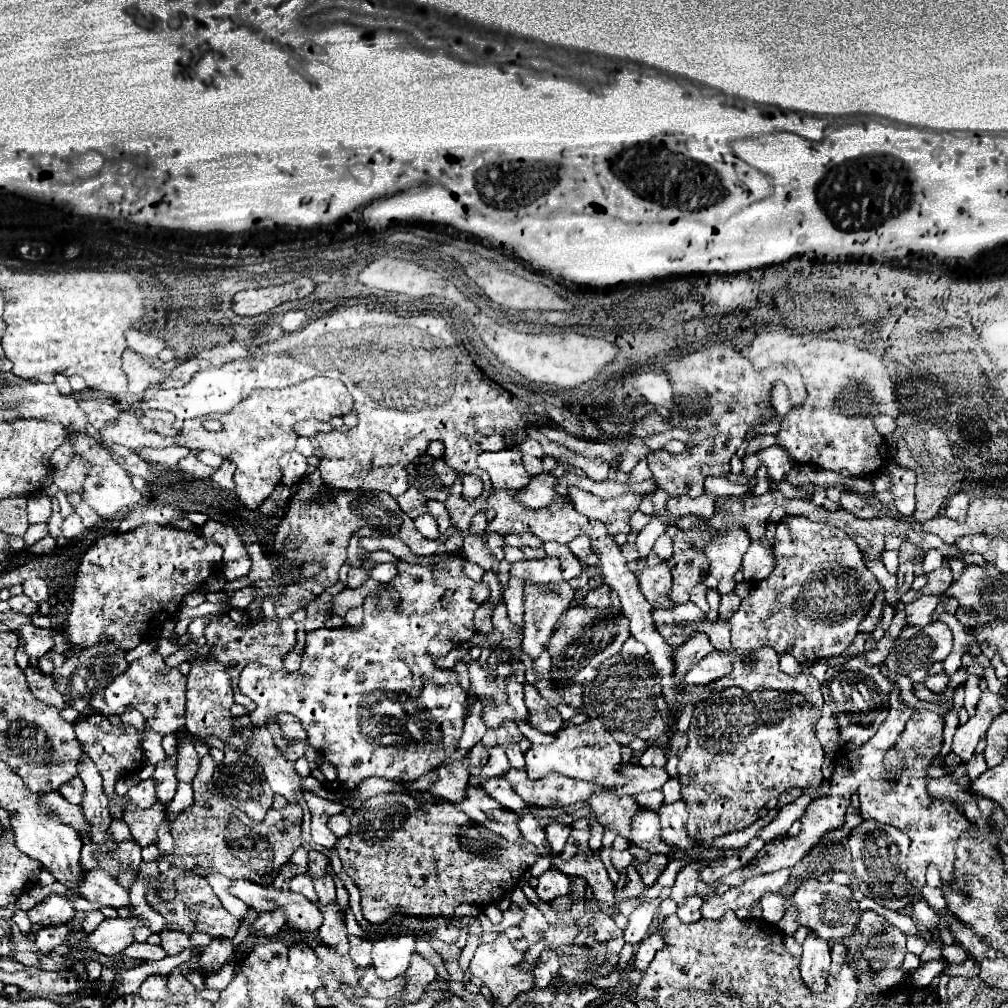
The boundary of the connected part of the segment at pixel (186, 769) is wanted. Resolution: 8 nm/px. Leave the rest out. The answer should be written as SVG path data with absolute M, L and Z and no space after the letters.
M177 734L177 764L175 764L175 774L183 782L193 782L197 768L199 768L199 756L195 752L193 740L185 734Z

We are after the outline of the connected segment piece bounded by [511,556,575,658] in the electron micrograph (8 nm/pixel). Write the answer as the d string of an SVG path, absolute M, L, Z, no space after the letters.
M545 556L539 560L523 560L515 562L511 566L511 576L517 576L523 580L523 606L525 606L525 618L523 618L523 642L521 650L527 652L531 658L537 658L539 652L545 650L545 644L549 644L549 636L555 630L559 618L573 606L573 594L575 590L563 580L559 570L559 560L553 556Z

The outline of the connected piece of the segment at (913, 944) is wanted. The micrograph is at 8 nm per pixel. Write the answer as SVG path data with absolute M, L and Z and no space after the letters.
M907 934L907 950L909 950L909 952L913 952L913 954L921 956L921 952L925 950L925 946L927 946L927 944L929 944L929 942L927 942L927 938Z

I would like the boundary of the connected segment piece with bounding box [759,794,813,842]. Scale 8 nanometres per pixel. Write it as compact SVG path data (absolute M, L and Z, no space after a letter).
M803 794L803 796L799 796L795 802L783 806L783 808L777 812L775 820L773 820L771 824L767 824L765 828L761 828L759 836L767 842L767 840L771 840L771 838L775 838L775 836L779 836L779 834L785 834L795 820L801 820L803 812L807 810L807 806L809 806L809 802L812 800L812 798Z

